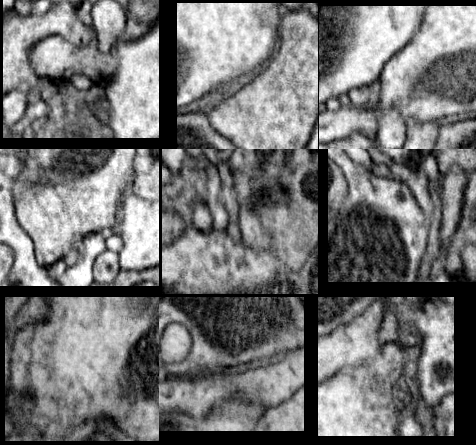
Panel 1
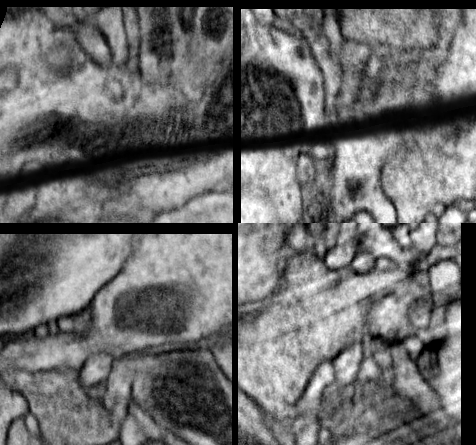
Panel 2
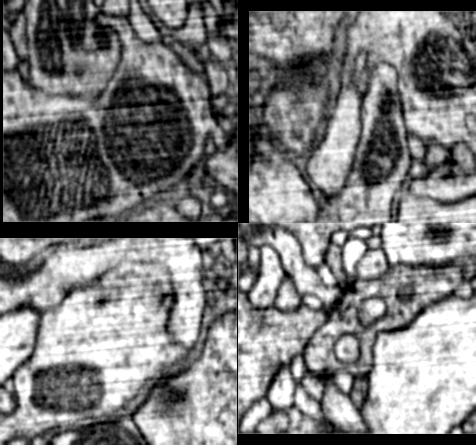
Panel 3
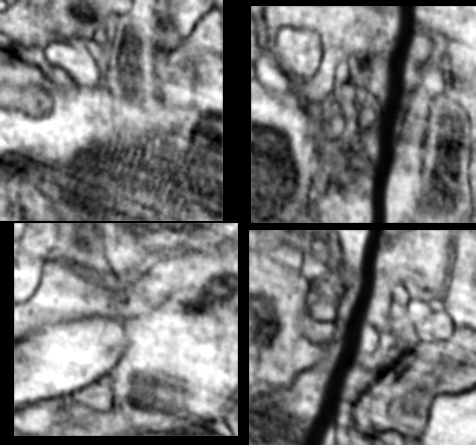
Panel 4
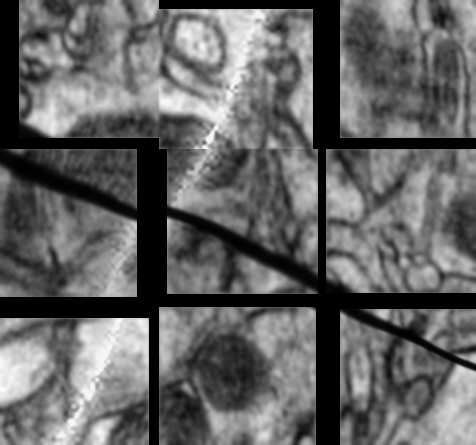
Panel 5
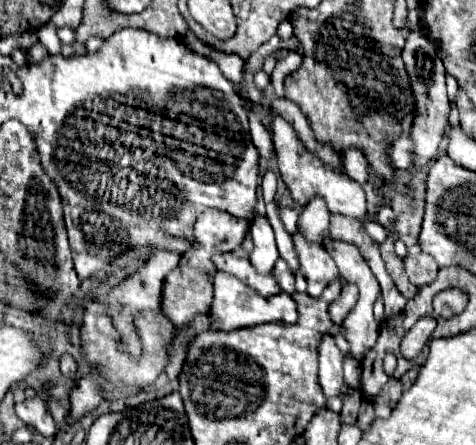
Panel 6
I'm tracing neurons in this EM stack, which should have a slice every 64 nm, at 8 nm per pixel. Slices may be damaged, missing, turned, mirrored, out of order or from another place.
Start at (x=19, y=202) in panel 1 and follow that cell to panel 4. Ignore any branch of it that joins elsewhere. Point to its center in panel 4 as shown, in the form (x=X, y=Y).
(x=420, y=254)

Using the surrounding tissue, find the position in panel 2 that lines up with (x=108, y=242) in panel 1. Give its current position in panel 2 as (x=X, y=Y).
(x=471, y=215)

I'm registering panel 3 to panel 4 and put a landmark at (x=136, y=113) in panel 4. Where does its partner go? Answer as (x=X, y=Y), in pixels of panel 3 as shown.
(x=56, y=89)

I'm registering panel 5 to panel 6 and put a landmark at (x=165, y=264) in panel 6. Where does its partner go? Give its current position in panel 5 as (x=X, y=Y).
(x=180, y=240)

